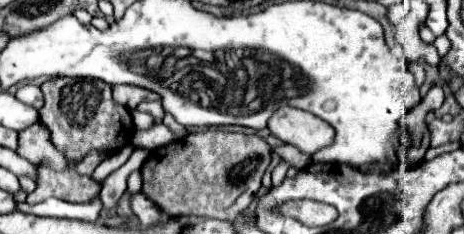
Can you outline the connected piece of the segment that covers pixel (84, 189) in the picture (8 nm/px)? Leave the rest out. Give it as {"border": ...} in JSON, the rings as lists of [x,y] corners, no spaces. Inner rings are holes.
{"border":[[[38,168],[38,186],[26,198],[28,204],[42,202],[50,196],[68,202],[90,202],[100,192],[100,184],[90,176],[80,176],[74,170],[56,172],[50,168]]]}

